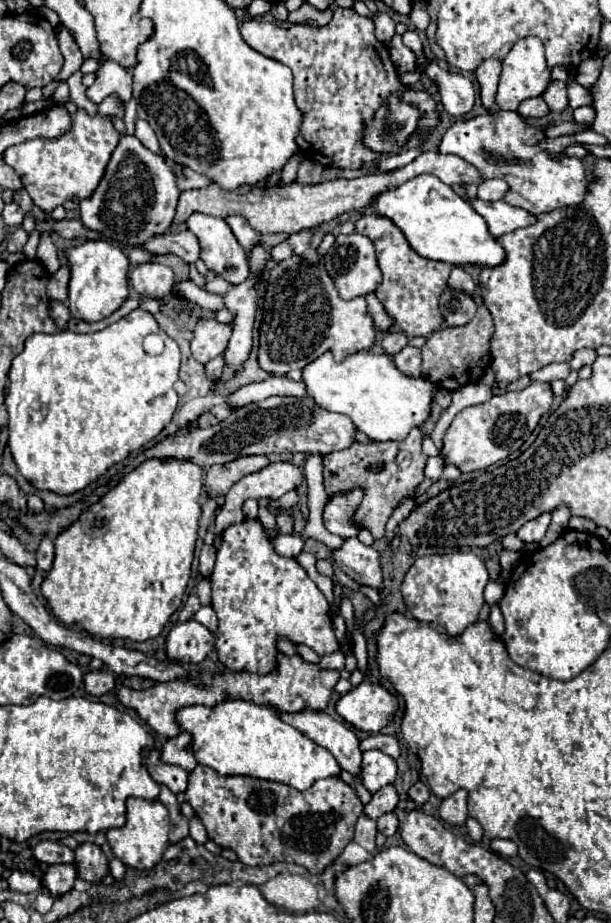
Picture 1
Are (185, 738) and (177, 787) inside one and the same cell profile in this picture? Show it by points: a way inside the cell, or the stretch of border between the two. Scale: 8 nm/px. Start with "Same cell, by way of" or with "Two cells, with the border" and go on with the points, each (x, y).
Two cells, with the border (160, 749), (160, 758), (163, 763), (182, 767), (185, 771), (189, 772)

